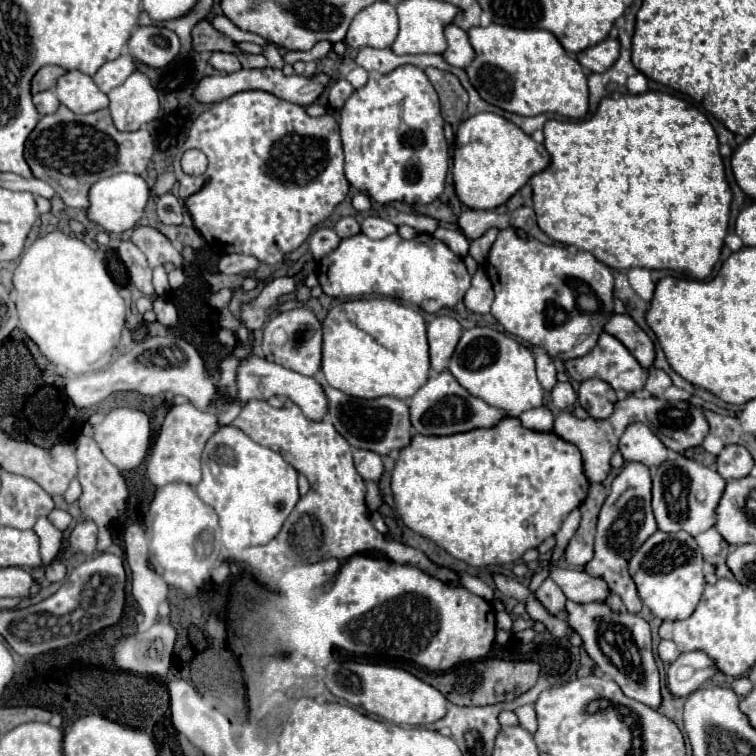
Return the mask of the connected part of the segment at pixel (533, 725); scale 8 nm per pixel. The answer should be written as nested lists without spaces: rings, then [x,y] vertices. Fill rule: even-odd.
[[[520,706],[516,712],[514,712],[520,720],[520,726],[524,726],[528,732],[536,732],[538,728],[538,720],[536,720],[536,710],[534,706]]]

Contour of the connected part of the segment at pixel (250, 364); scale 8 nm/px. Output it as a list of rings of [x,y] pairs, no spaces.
[[[250,354],[250,356],[246,356],[246,358],[242,358],[238,362],[238,368],[236,368],[236,386],[238,386],[240,402],[268,400],[270,396],[286,396],[294,404],[298,404],[302,408],[302,412],[310,420],[322,420],[322,416],[328,410],[328,402],[326,402],[324,390],[322,390],[320,384],[314,382],[314,378],[308,378],[308,376],[302,376],[298,372],[286,370],[284,366],[268,362],[266,358],[258,358],[256,354]]]

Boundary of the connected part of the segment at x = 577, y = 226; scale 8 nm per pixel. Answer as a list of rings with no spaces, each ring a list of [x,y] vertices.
[[[646,92],[638,96],[634,94],[606,96],[590,120],[580,120],[580,122],[548,120],[544,124],[544,148],[550,154],[550,164],[546,170],[530,178],[530,186],[532,186],[532,202],[534,202],[536,220],[538,220],[540,230],[546,236],[550,236],[556,242],[592,252],[596,260],[600,260],[602,264],[614,270],[630,270],[634,266],[642,266],[648,270],[668,268],[668,270],[678,270],[678,272],[690,272],[690,276],[696,280],[704,280],[710,276],[714,264],[718,262],[718,256],[724,244],[724,236],[728,232],[728,212],[730,212],[732,192],[728,188],[723,159],[718,152],[716,132],[712,124],[708,122],[708,118],[692,102],[664,94],[664,92]]]

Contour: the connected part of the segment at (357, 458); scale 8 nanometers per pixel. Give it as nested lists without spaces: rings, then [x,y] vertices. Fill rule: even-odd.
[[[354,450],[354,466],[364,480],[374,480],[374,482],[378,482],[384,470],[382,456],[372,450]]]

